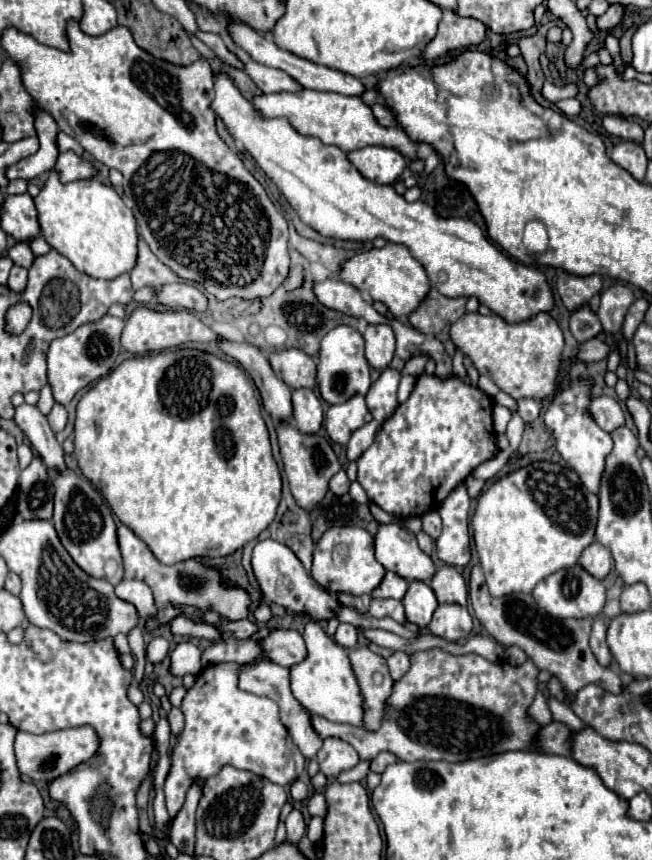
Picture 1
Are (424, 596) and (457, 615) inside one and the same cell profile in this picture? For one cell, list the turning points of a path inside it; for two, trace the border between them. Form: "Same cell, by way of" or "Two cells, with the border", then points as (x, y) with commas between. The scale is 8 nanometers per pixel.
Two cells, with the border (427, 627), (430, 624), (433, 614), (436, 612), (436, 609), (438, 608), (439, 604)

